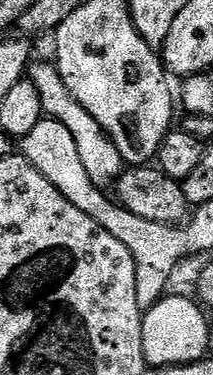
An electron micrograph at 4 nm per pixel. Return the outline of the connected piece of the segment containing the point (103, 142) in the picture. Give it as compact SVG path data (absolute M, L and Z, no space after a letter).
M36 62L29 67L28 78L37 88L43 113L49 119L64 124L71 133L88 176L99 186L106 185L106 182L117 181L124 170L122 155L116 150L116 146L111 140L107 138L106 132L99 126L99 123L71 97L71 92L63 85L63 80L60 78L57 69L52 66L46 68Z

